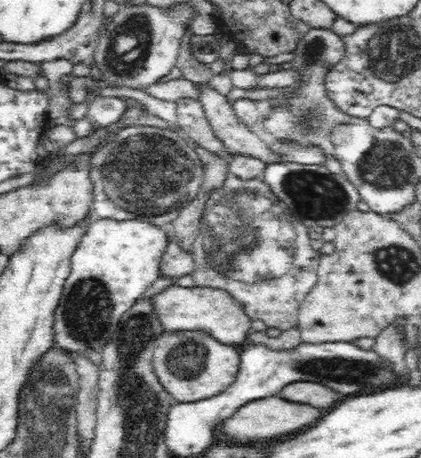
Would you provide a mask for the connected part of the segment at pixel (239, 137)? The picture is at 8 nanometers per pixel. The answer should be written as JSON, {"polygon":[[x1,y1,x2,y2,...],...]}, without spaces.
{"polygon":[[194,82,194,87,214,134,227,146,229,153,255,155,267,164,280,162,278,156,266,147,259,136,237,118,227,95,217,92,208,82]]}

